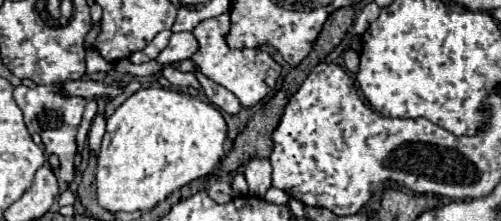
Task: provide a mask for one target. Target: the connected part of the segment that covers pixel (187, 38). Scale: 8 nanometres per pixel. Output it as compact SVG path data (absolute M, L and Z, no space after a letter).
M188 31L172 33L168 47L158 55L156 61L160 61L162 65L170 65L174 61L184 61L184 59L190 59L198 47L200 45L196 45L196 37L192 33L188 33Z

